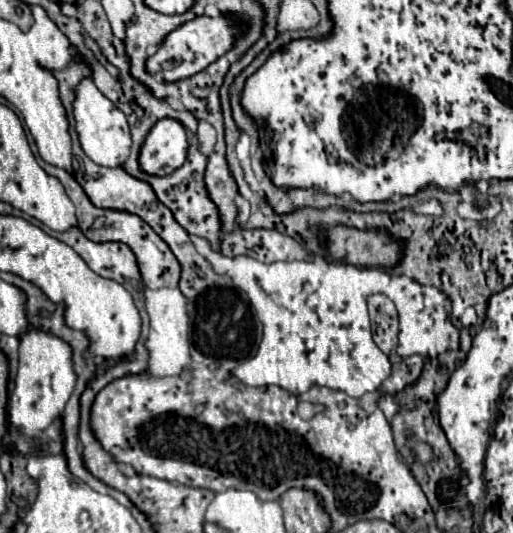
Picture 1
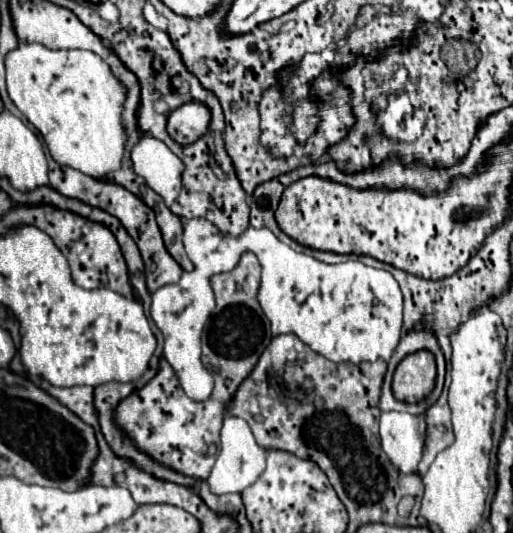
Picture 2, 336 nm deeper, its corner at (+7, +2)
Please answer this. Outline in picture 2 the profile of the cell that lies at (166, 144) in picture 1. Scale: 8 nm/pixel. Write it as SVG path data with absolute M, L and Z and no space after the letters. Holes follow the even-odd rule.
M186 102L168 116L168 134L178 144L192 144L208 132L210 108L202 102Z

